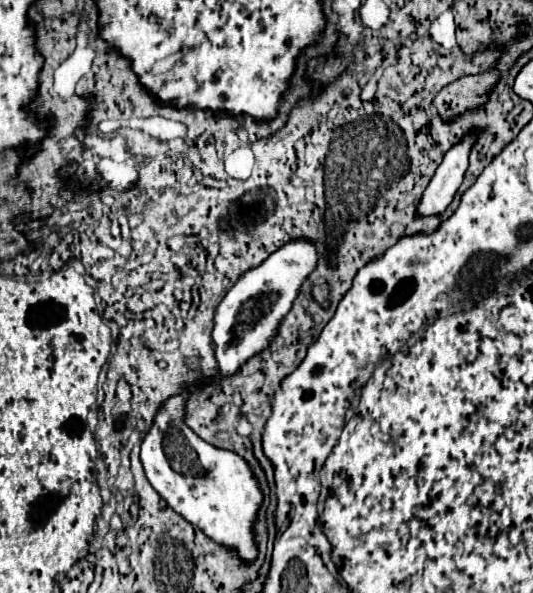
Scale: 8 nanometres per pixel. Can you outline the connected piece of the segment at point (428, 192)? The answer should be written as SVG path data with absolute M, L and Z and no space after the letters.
M469 133L465 135L457 145L453 145L447 153L439 169L435 171L431 183L427 185L419 205L417 205L417 215L419 217L429 217L429 215L441 215L453 201L457 189L463 183L463 175L469 167L469 151L471 145L475 143L475 135Z

